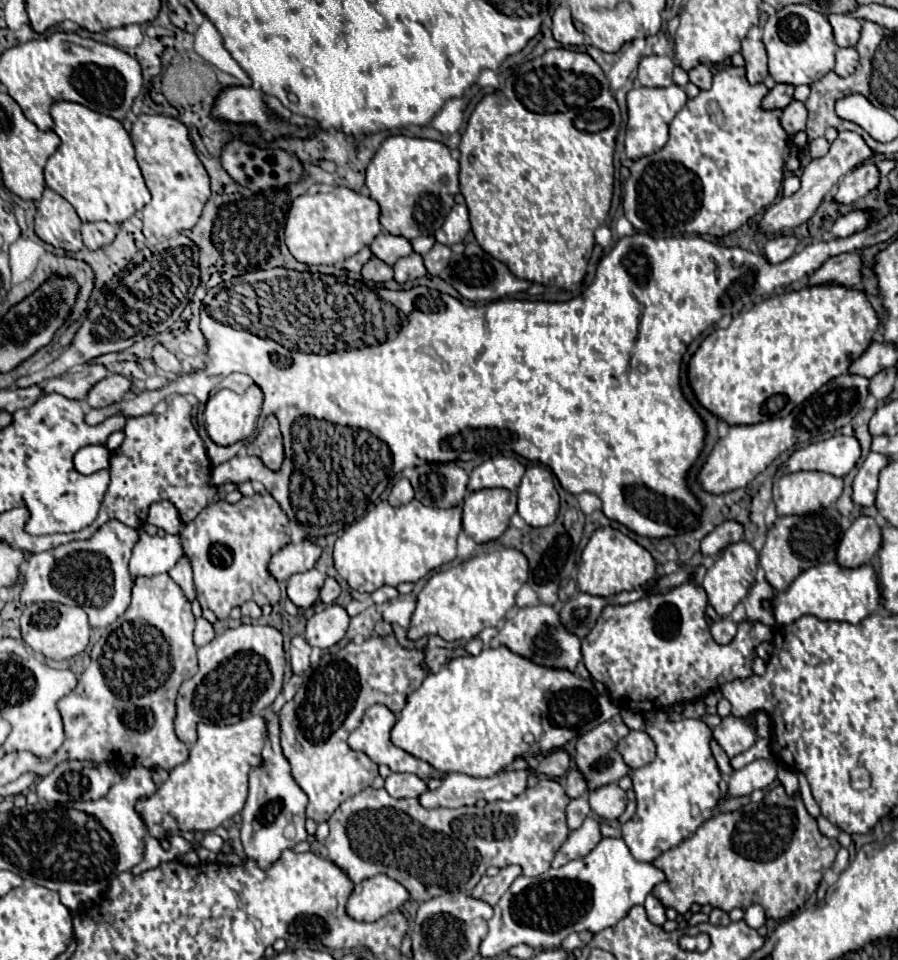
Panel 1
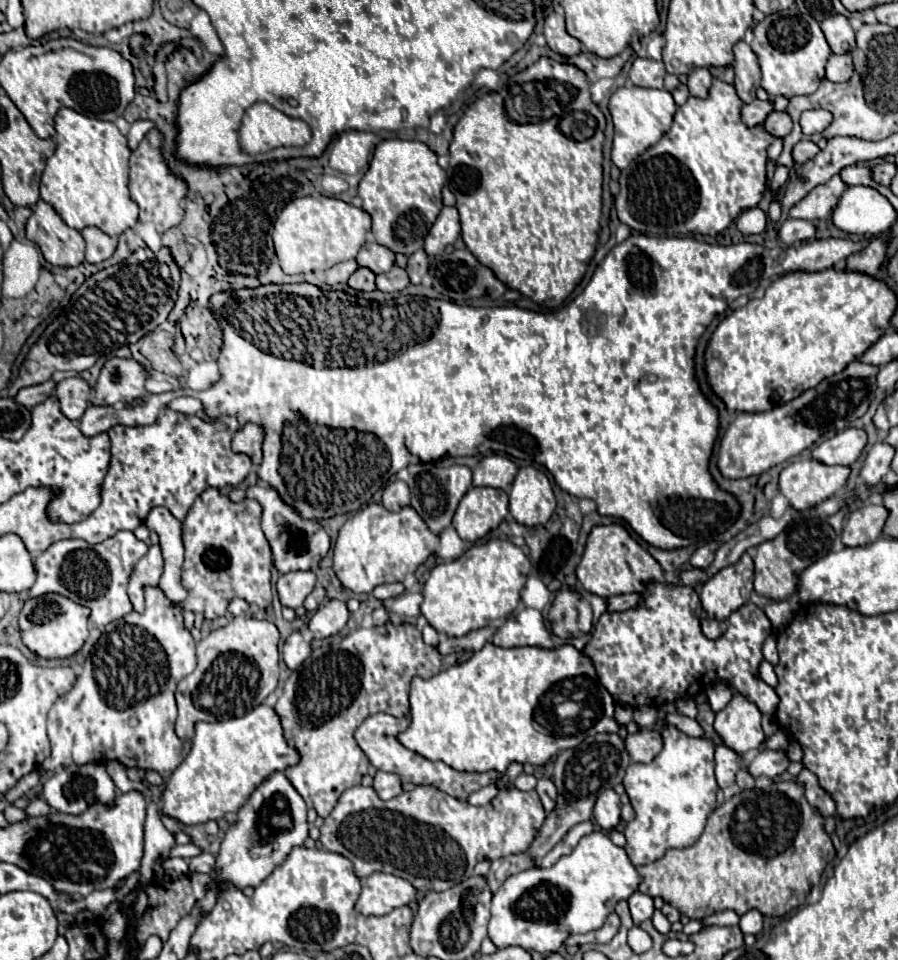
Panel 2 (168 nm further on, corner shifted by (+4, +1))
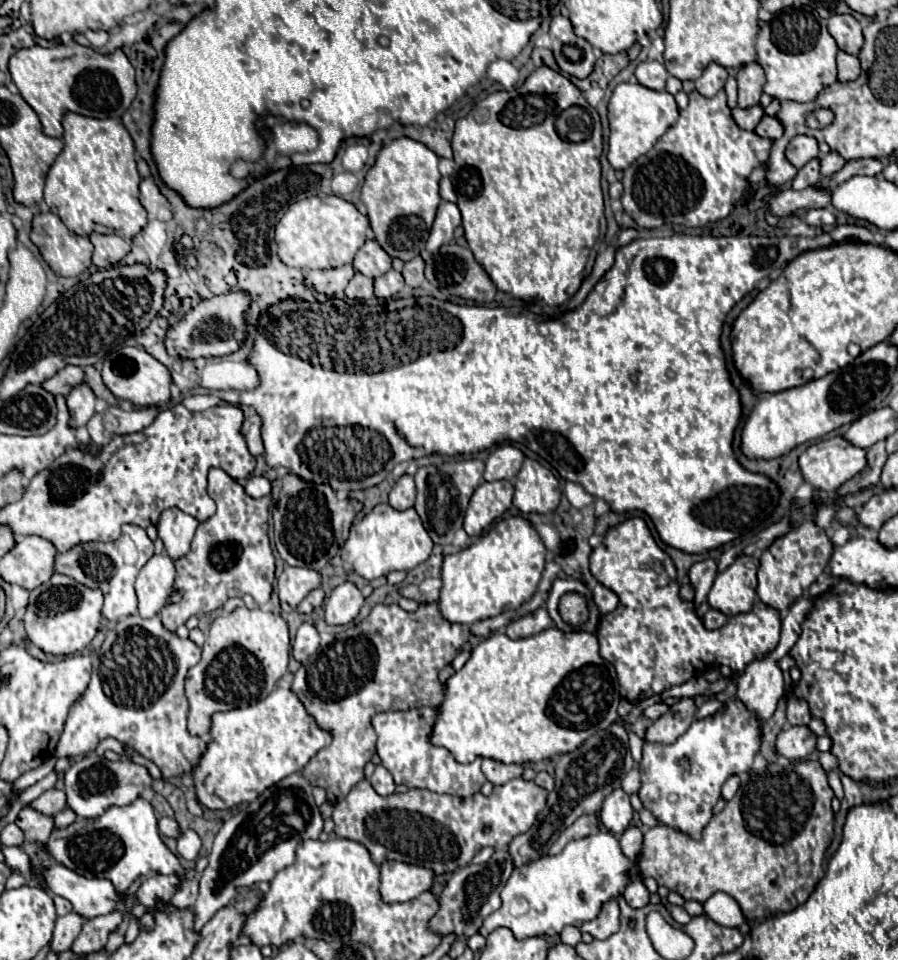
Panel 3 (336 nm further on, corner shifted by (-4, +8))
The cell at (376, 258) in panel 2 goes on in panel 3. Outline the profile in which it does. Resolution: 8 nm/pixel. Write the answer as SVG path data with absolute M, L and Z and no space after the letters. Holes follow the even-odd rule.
M366 240L366 244L356 252L354 268L368 278L378 278L392 268L392 258L376 240Z

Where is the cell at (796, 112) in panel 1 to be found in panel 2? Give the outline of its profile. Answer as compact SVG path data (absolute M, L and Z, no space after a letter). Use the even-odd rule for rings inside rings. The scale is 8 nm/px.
M772 111L766 119L764 119L764 129L768 131L768 133L772 133L774 137L786 137L788 133L790 133L790 129L792 129L792 121L790 121L790 117L782 111L782 113L776 113L776 111Z

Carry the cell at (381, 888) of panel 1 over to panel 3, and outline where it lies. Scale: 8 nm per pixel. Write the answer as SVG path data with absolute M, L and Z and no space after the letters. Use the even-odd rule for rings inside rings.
M384 862L380 866L380 896L384 902L408 902L430 890L434 874L422 866Z

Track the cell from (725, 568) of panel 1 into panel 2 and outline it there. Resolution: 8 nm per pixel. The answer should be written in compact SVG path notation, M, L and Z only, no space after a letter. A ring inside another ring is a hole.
M745 552L736 565L720 569L700 587L700 601L710 619L724 621L732 611L744 605L744 597L750 597L753 591L754 562ZM746 564L746 565L744 565ZM747 574L750 578L747 581Z

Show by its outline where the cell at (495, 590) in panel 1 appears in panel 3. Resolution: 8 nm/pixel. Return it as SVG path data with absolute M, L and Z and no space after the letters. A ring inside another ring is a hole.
M512 516L496 522L478 542L450 554L442 562L440 612L452 624L474 624L498 616L506 610L516 610L532 598L544 570L546 546L534 532L528 520Z

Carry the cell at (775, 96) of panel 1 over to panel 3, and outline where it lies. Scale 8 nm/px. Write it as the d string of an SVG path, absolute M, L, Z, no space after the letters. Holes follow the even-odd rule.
M760 104L752 106L752 108L732 108L732 116L736 118L736 124L744 130L754 130L760 122L760 118L764 116L764 108Z

